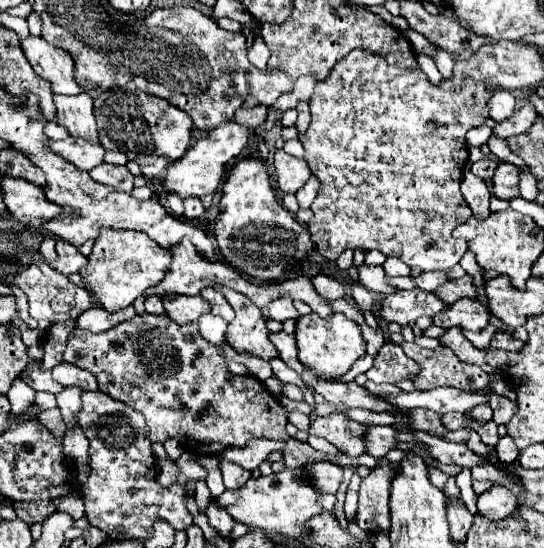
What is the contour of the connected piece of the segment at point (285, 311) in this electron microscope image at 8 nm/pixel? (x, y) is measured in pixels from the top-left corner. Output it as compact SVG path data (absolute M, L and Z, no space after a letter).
M281 296L281 298L273 300L267 310L269 310L269 316L273 320L279 320L279 322L285 322L287 318L297 318L299 316L297 310L293 308L293 300L289 296Z

